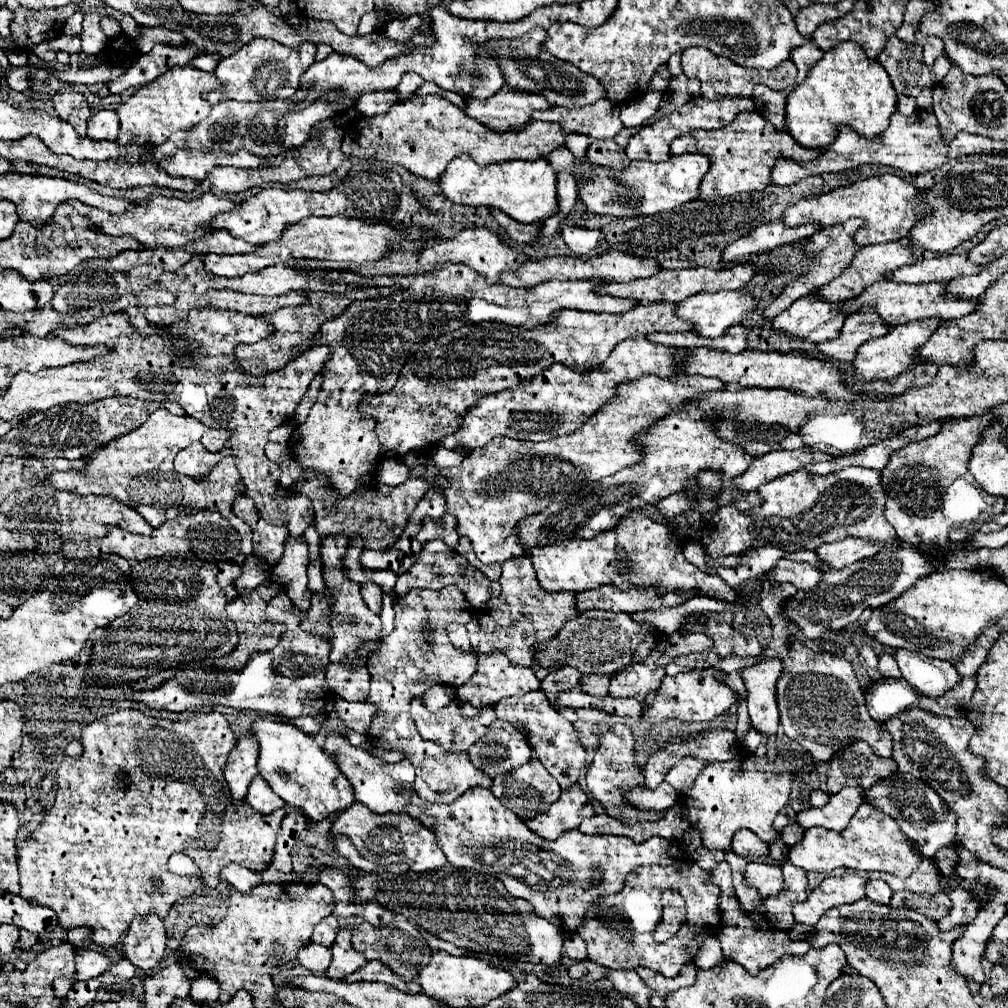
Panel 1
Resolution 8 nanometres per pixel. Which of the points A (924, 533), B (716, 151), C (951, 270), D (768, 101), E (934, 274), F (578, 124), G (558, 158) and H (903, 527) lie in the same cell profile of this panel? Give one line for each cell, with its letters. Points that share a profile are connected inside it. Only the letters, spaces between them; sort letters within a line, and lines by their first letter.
A H
B
C E
D
F
G

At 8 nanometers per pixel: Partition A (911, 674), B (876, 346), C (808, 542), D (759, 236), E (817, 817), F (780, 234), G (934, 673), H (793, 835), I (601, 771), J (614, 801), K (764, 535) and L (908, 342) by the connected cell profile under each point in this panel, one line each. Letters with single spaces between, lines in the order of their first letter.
A G
B L
C K
D F
E
H
I J

